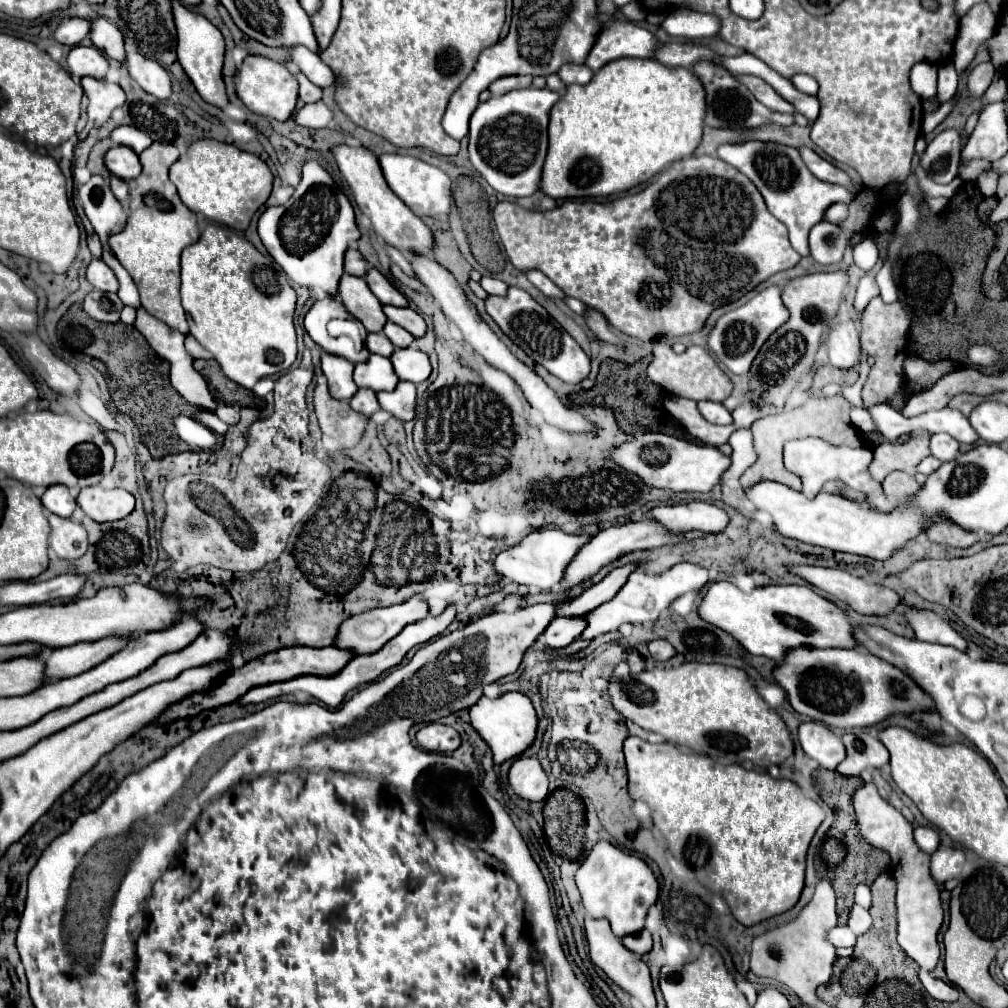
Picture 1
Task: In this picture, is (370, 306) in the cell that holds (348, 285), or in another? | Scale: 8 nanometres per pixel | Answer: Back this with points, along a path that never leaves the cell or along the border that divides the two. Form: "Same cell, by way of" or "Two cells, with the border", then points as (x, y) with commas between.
Same cell, by way of (361, 293)

